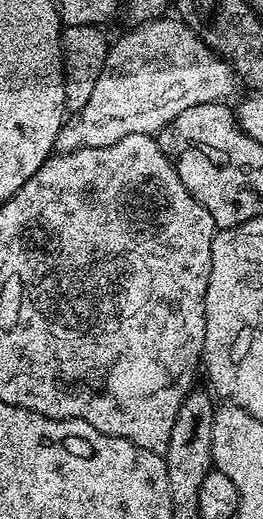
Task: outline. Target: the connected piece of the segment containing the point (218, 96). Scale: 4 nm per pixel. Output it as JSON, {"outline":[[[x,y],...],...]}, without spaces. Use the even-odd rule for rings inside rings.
{"outline":[[[176,16],[139,23],[108,48],[98,84],[86,108],[69,113],[56,137],[61,154],[78,148],[106,148],[122,136],[159,135],[186,108],[224,102],[238,86],[231,66]]]}

